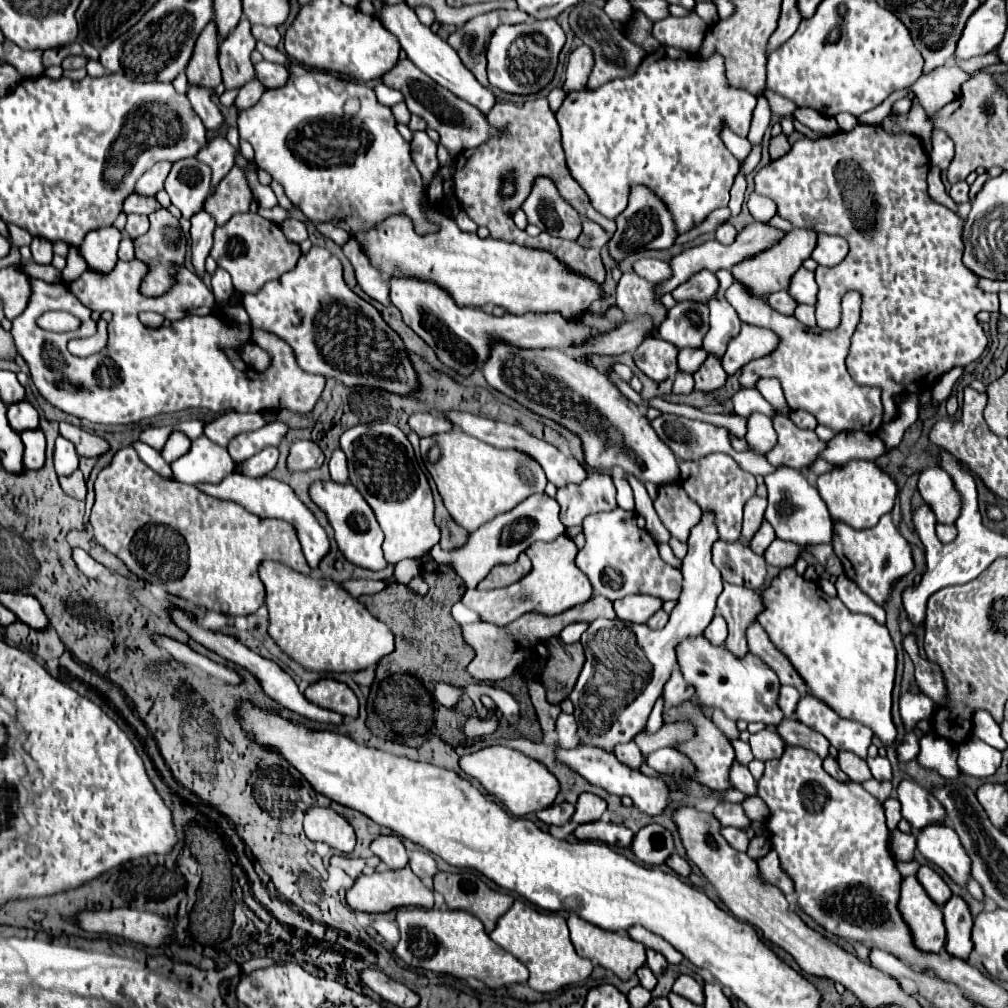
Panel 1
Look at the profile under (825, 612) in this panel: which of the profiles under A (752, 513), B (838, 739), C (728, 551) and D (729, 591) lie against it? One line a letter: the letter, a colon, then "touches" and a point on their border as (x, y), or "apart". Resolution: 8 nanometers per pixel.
A: apart
B: touches (842, 716)
C: touches (768, 586)
D: touches (763, 602)

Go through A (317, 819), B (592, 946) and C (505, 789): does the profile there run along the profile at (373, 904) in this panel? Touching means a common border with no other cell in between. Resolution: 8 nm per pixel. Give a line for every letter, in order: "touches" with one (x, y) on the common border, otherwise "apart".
A: apart
B: apart
C: apart

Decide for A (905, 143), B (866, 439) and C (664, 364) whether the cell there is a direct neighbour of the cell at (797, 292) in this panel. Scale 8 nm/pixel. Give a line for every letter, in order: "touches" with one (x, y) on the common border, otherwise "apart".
A: touches (818, 286)
B: apart
C: apart

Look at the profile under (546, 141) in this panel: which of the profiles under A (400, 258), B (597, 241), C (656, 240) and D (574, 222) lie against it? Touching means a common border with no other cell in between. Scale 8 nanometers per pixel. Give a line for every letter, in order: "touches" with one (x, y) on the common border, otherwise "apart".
A: touches (517, 244)
B: touches (598, 223)
C: touches (616, 226)
D: touches (558, 191)

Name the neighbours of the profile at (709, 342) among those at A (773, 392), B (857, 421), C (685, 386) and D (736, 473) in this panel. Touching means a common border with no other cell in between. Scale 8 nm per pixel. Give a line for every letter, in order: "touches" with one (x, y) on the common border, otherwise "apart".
A: apart
B: touches (733, 306)
C: apart
D: apart

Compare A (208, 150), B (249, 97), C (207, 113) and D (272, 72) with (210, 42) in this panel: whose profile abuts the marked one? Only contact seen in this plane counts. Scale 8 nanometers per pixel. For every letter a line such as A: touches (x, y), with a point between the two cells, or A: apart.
A: apart
B: apart
C: touches (202, 85)
D: apart

